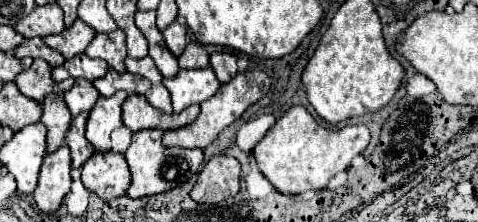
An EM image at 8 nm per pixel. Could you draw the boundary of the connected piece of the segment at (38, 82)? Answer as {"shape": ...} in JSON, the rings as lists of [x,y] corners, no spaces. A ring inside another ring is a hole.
{"shape":[[[35,59],[31,69],[23,71],[17,77],[17,87],[23,91],[23,95],[35,99],[35,101],[45,101],[47,95],[55,93],[55,81],[51,79],[51,67],[43,59]]]}

